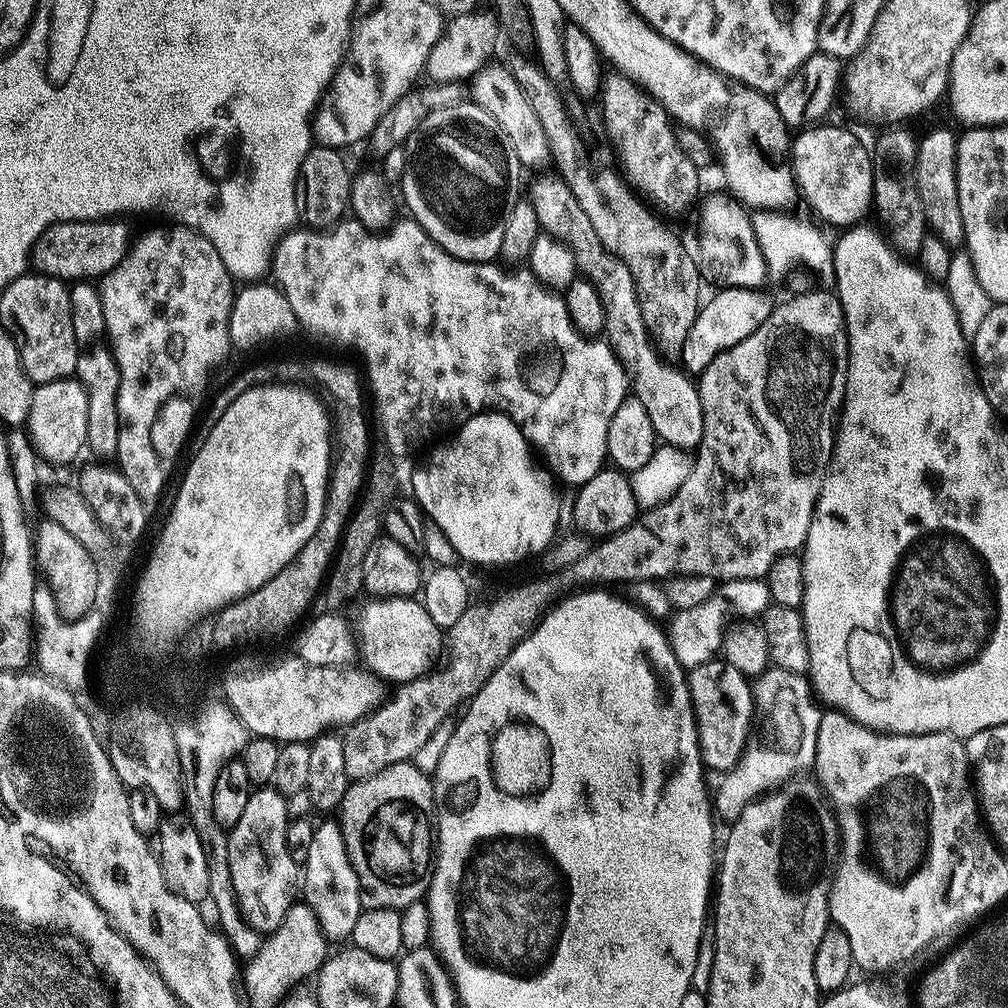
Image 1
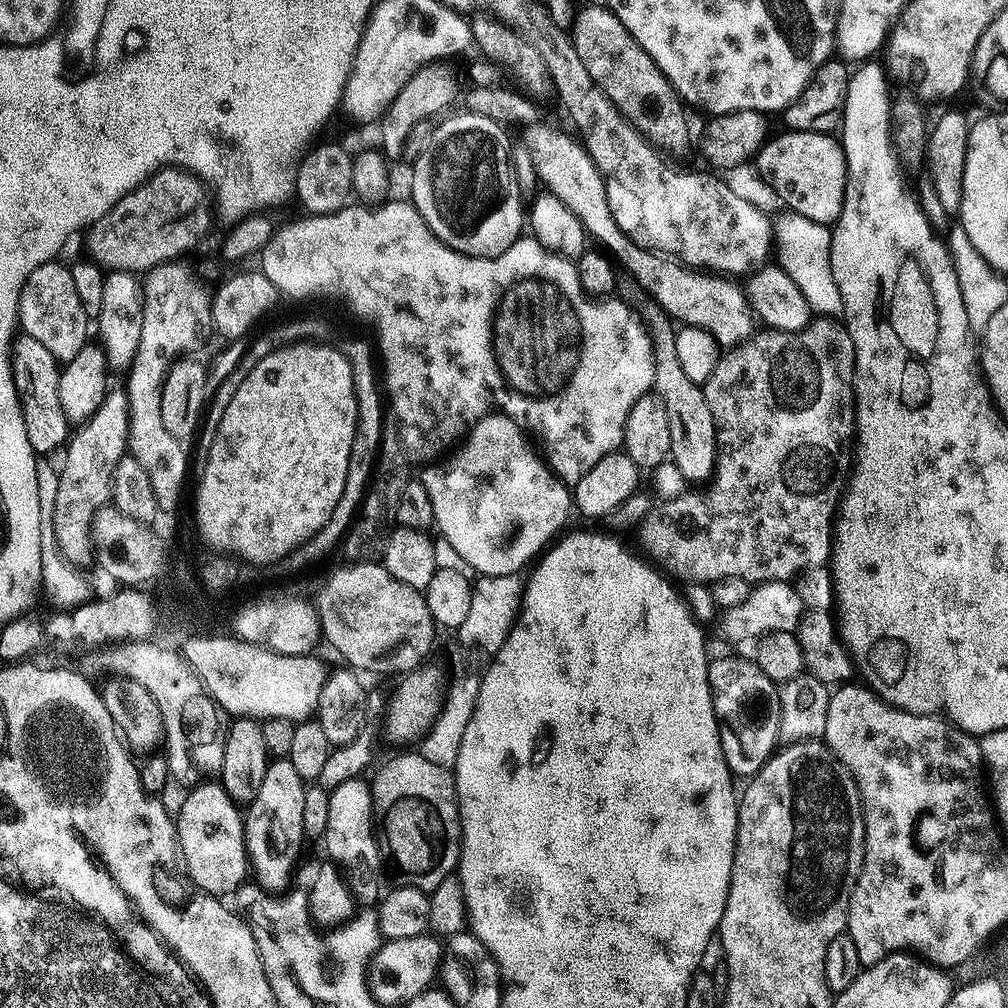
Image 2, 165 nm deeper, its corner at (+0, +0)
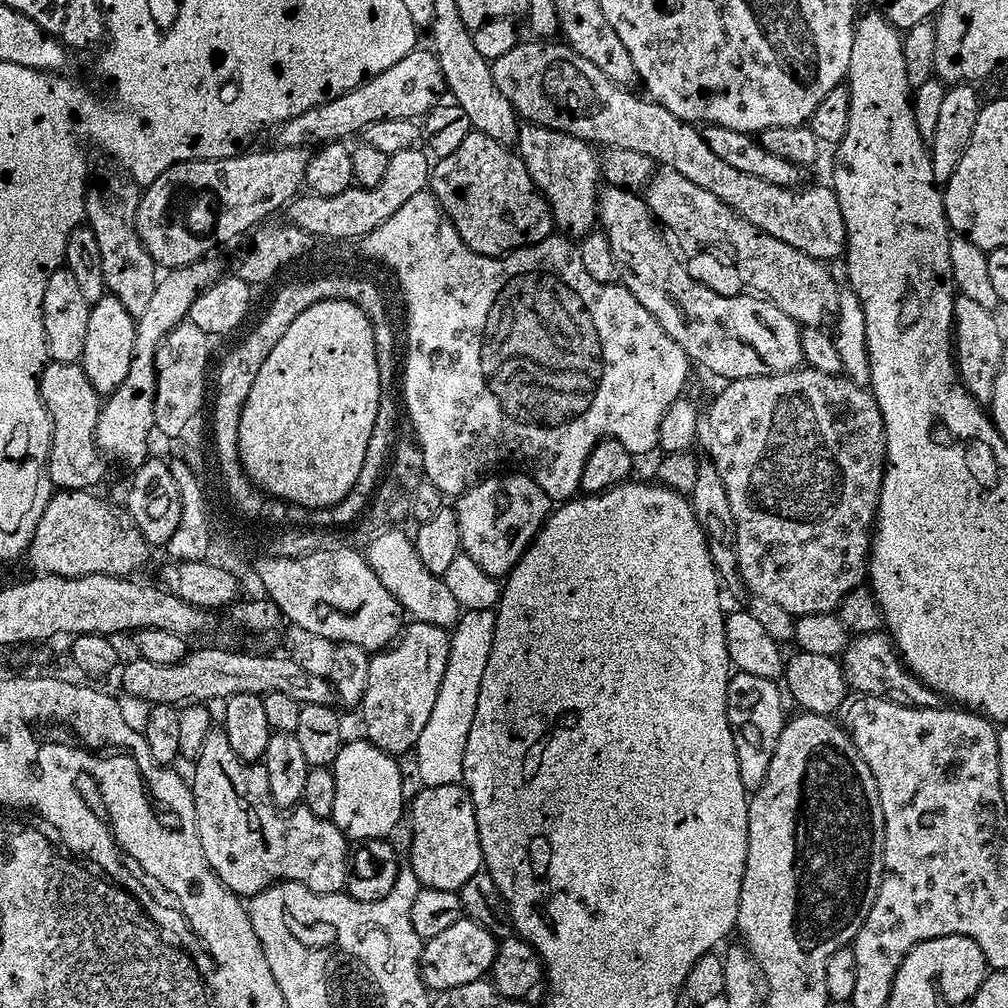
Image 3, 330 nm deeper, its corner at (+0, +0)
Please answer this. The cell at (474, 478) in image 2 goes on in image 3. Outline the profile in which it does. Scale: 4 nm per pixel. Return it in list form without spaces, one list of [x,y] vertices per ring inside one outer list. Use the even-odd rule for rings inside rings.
[[[489,475],[454,500],[463,555],[497,578],[507,577],[550,515],[548,495],[529,476],[512,475]]]

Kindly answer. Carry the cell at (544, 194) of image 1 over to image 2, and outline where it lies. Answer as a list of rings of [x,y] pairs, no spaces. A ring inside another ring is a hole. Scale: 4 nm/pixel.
[[[648,302],[642,311],[645,328],[648,329],[656,350],[656,383],[655,395],[660,397],[662,406],[670,418],[670,457],[671,463],[682,470],[682,478],[689,485],[711,481],[716,470],[716,427],[711,420],[710,406],[706,406],[703,387],[690,378],[678,363],[675,338],[677,329],[671,317],[665,315],[654,302]],[[673,327],[673,328],[672,328]]]

